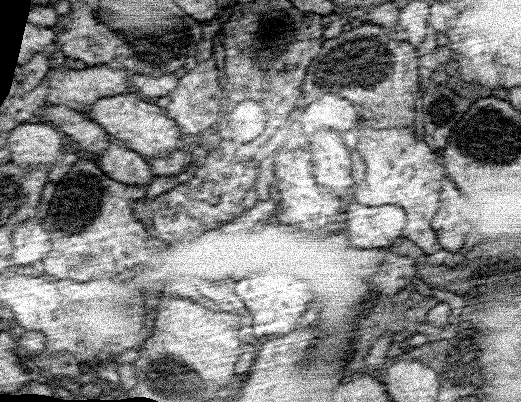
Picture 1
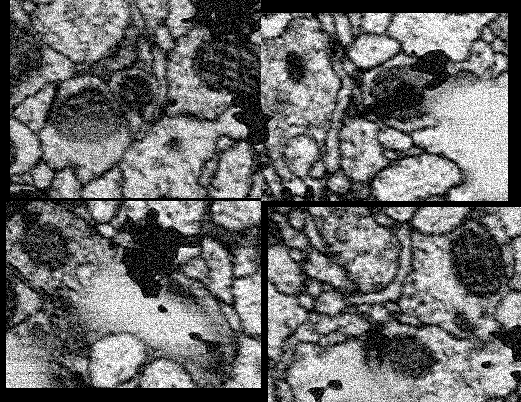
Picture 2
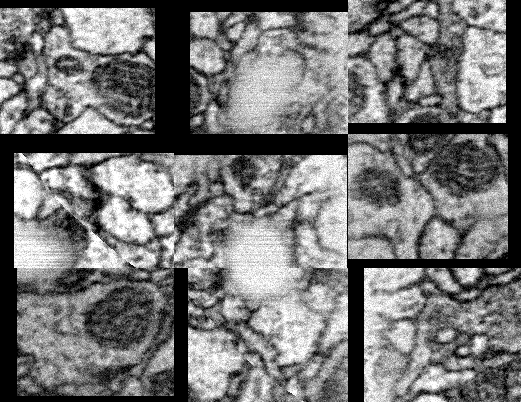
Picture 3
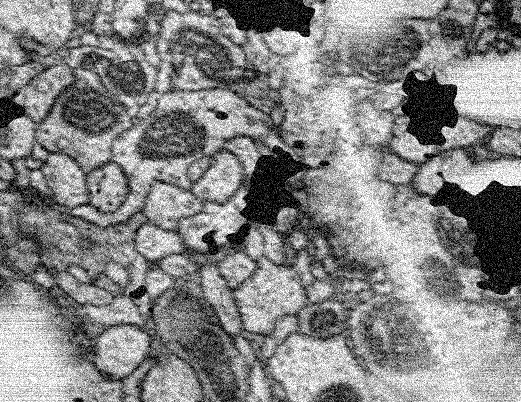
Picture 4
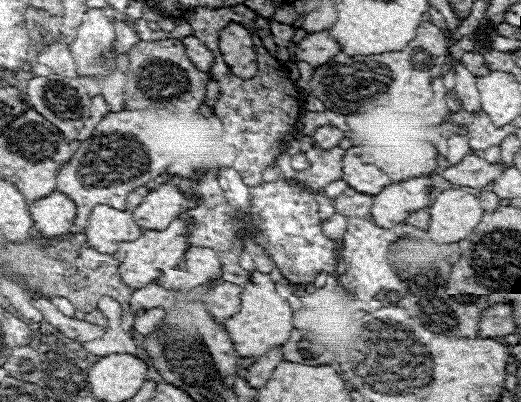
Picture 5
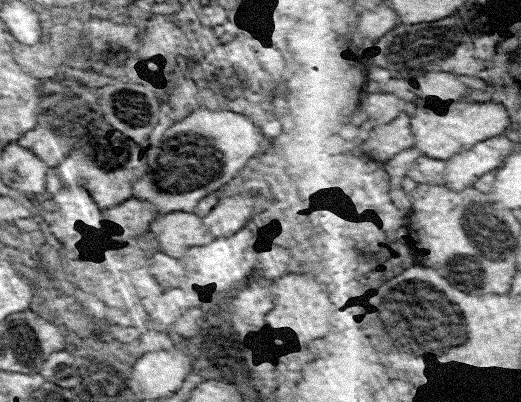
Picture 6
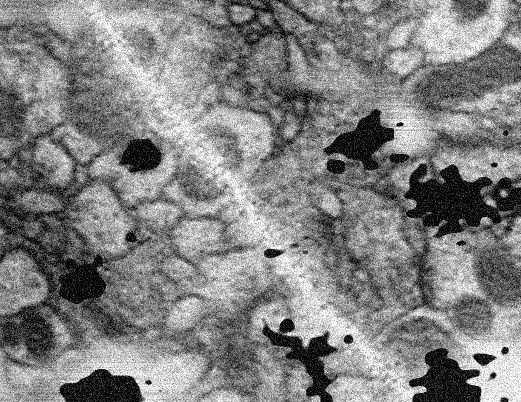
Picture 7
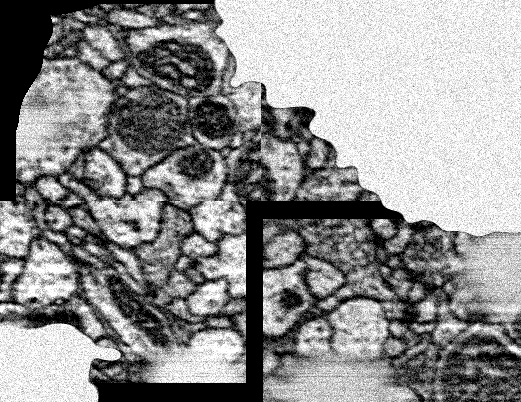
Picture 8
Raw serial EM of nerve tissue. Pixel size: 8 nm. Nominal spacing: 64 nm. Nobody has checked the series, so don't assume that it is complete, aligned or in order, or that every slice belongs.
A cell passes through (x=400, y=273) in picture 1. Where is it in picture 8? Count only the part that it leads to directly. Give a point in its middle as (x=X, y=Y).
(x=267, y=361)

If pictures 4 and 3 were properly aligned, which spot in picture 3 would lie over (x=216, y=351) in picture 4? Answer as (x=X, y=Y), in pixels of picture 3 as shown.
(x=336, y=385)

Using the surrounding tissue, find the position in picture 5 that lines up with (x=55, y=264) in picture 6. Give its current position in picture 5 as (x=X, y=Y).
(x=22, y=258)

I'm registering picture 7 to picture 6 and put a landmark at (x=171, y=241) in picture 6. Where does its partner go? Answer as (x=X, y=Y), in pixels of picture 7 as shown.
(x=193, y=247)

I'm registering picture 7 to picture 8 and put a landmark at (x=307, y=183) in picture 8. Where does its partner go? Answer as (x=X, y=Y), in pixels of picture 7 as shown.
(x=277, y=154)

